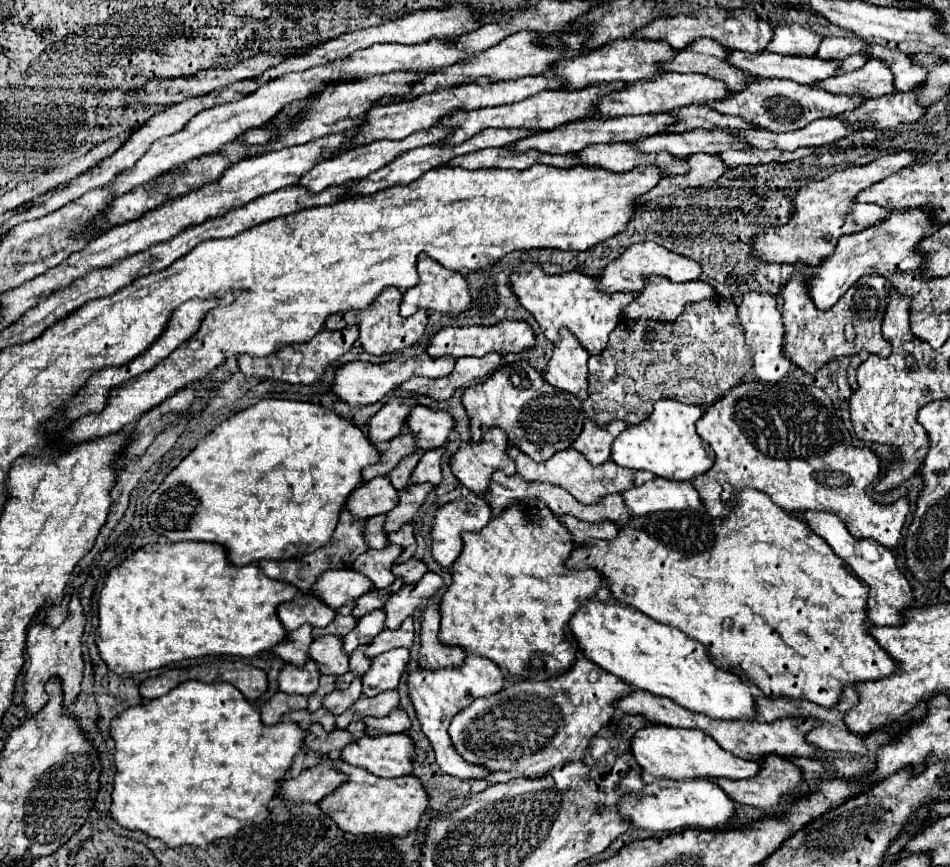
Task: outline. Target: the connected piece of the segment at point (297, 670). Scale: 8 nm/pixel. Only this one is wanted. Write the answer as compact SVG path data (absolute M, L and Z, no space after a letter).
M308 659L304 667L296 667L296 665L286 665L278 677L280 683L280 691L290 693L290 695L310 695L318 689L318 681L320 681L322 673L316 665L316 661Z

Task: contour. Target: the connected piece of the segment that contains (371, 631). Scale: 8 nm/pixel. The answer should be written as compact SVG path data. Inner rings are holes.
M378 609L378 611L372 611L370 615L364 615L358 621L360 621L358 627L354 627L354 631L350 631L350 635L344 637L344 651L348 653L352 653L360 645L368 645L380 631L384 631L386 613Z

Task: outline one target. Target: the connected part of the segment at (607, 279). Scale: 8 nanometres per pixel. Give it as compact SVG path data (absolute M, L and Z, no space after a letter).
M646 241L646 243L636 243L636 245L630 245L626 253L622 253L614 263L610 263L600 275L598 275L598 281L600 281L600 287L602 291L626 291L626 293L638 293L646 287L646 277L650 275L662 275L662 277L668 277L672 279L674 283L686 283L686 281L696 281L700 279L702 275L702 265L694 259L688 259L684 255L678 255L678 253L672 253L668 251L666 247L658 245L658 243L652 243L652 241Z

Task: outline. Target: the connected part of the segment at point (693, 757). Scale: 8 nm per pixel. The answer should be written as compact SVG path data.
M646 725L640 729L632 741L632 755L636 757L638 765L644 769L644 773L652 775L654 779L672 779L672 781L684 781L684 779L748 779L758 775L760 767L754 761L738 759L736 755L724 751L710 735L704 735L696 729L674 729L666 725Z

